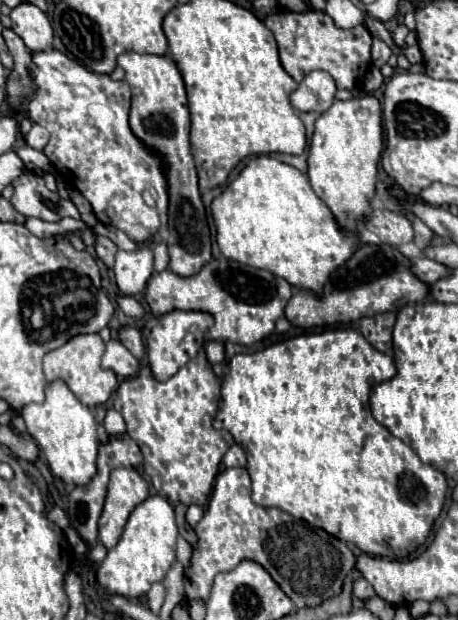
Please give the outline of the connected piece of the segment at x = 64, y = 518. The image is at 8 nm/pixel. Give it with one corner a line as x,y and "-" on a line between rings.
54,506
48,513
48,519
62,530
70,525
67,514
58,506

